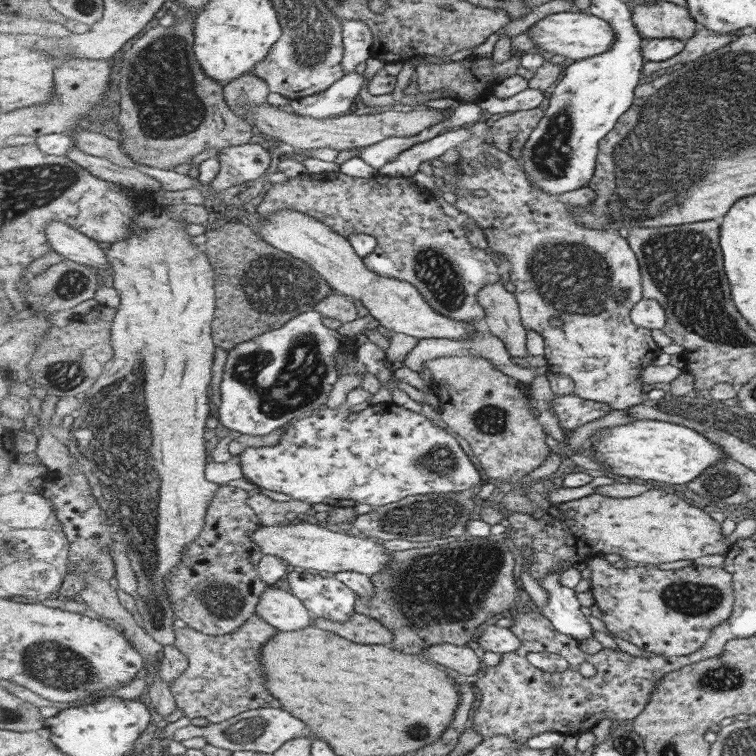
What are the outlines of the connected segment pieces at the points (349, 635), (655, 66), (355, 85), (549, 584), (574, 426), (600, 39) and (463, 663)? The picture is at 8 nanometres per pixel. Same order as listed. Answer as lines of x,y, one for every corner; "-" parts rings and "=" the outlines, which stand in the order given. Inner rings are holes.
359,612
349,622
333,622
327,618
315,617
315,626
333,631
358,644
387,645
395,641
395,633
381,621
=
699,25
696,36
693,39
686,40
685,49
680,54
677,54
672,60
668,59
662,62
647,61
644,65
644,75
651,76
653,72
658,70
694,62
707,54
736,42
742,34
743,30
735,30
730,34
718,34
706,28
705,25
=
357,72
345,75
328,91
313,94
303,99
293,99
289,109
301,116
315,118
333,118
348,113
353,100
361,92
361,88
370,83
362,74
=
566,568
554,570
540,581
541,586
547,590
549,601
547,605
541,608
545,616
552,620
555,628
565,633
567,636
573,636
578,641
583,638
593,638
593,628
589,624
589,618
581,612
581,604
577,600
577,593
567,586
561,584
561,574
=
577,394
555,396
553,407
555,407
555,411
561,419
561,427
569,435
579,429
580,426
607,415
614,408
611,404
605,402
585,400
=
570,9
553,13
543,17
529,30
529,37
531,37
535,46
574,61
583,61
584,59
603,55
611,51
618,42
618,33
614,26
604,20
603,17
595,16
589,11
575,12
=
435,644
423,651
424,659
471,678
479,670
479,656
471,648
453,644

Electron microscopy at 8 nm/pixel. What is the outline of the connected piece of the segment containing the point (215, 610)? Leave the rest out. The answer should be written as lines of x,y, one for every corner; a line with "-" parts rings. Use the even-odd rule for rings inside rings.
228,483
221,485
209,506
202,534
192,544
184,547
183,561
168,575
166,589
176,617
187,626
209,635
231,634
245,625
251,615
256,613
261,594
267,590
268,584
260,574
260,564
265,556
262,547
251,538
263,526
253,505
249,504
251,495
252,492
245,491
245,488
235,488

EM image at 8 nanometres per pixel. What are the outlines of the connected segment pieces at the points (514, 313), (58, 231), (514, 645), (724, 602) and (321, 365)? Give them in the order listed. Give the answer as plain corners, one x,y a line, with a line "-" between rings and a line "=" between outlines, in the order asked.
498,282
483,286
479,298
485,308
484,328
503,340
512,357
530,356
527,350
527,329
521,319
516,293
509,292
502,282
=
51,221
47,227
47,237
53,250
67,259
94,268
111,266
107,250
99,248
96,240
63,221
=
488,623
481,631
480,637
477,638
478,645
486,652
513,653
522,648
521,640
510,628
499,627
=
587,556
584,560
592,571
591,581
593,585
591,586
591,591
593,592
593,598
596,606
602,612
602,620
606,625
606,628
617,637
637,646
640,649
648,651
650,653
655,653
661,656
685,656
690,655
697,650
700,650
709,641
712,636
712,632
716,630
717,626
720,626
723,622
729,619
736,604
736,588
732,584
734,582
734,577
731,572
728,572
725,568
720,566
698,566
691,565
686,568
681,568
679,570
661,570
655,566
638,565
635,568
625,567
625,568
615,568
603,559
603,556
=
315,310
301,313
285,326
229,350
220,384
221,404
216,410
222,425
249,436
267,436
327,406
340,377
337,351
349,339
327,328
323,317

